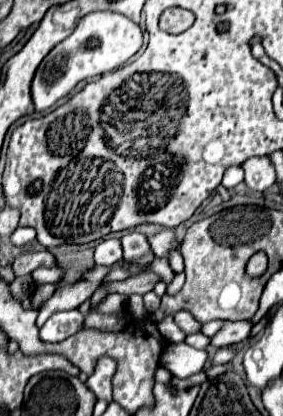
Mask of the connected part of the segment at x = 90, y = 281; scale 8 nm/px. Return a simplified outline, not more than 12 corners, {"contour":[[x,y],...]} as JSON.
{"contour":[[95,267],[77,285],[59,287],[39,311],[41,328],[55,311],[75,309],[113,267]]}

